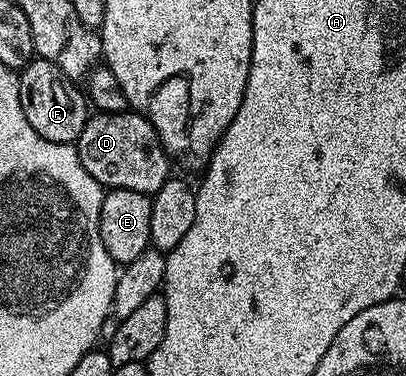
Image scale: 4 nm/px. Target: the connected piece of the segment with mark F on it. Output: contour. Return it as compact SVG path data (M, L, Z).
M34 58L19 72L19 105L23 105L23 114L31 129L47 141L76 144L83 125L89 120L91 108L82 88L74 80L68 79L51 61Z

